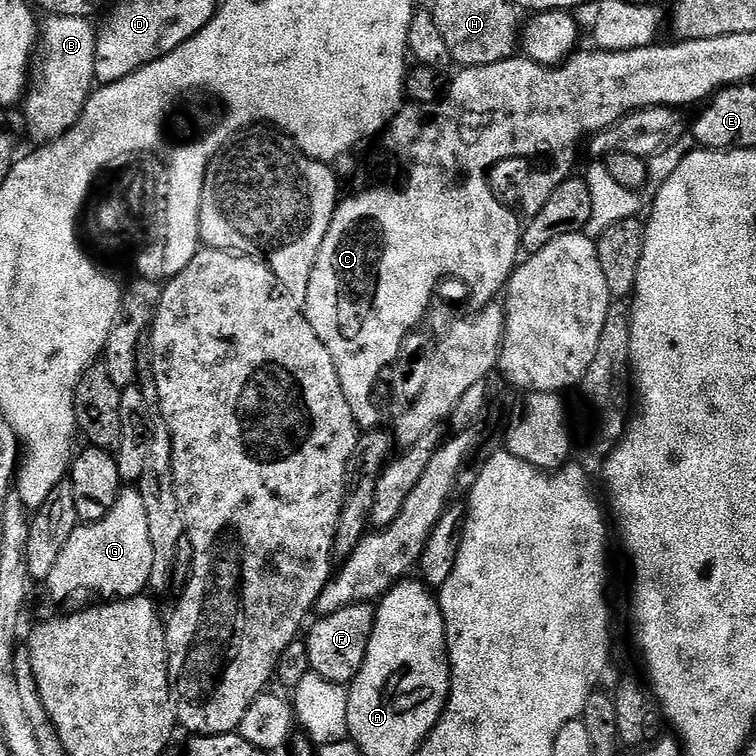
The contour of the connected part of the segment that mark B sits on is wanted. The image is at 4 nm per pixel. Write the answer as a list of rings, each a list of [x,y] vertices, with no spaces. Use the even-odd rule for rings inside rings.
[[[49,15],[47,17],[48,20],[39,25],[38,28],[38,55],[34,60],[34,67],[30,72],[30,83],[26,88],[26,95],[22,101],[22,109],[24,108],[24,120],[28,123],[28,132],[33,136],[37,141],[35,142],[37,145],[43,146],[51,141],[58,139],[60,136],[66,135],[72,127],[78,122],[78,118],[84,112],[84,107],[86,106],[86,102],[88,101],[89,96],[92,95],[94,91],[94,85],[97,83],[96,71],[94,70],[94,58],[96,57],[96,33],[97,29],[92,28],[93,21],[91,19],[85,18],[83,16],[54,16]]]

